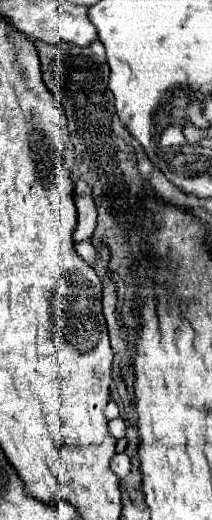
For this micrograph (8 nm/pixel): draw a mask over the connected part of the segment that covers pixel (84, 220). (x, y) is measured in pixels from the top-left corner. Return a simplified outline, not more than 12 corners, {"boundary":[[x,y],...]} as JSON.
{"boundary":[[74,181],[78,225],[74,241],[90,239],[96,229],[96,205],[86,181]]}

